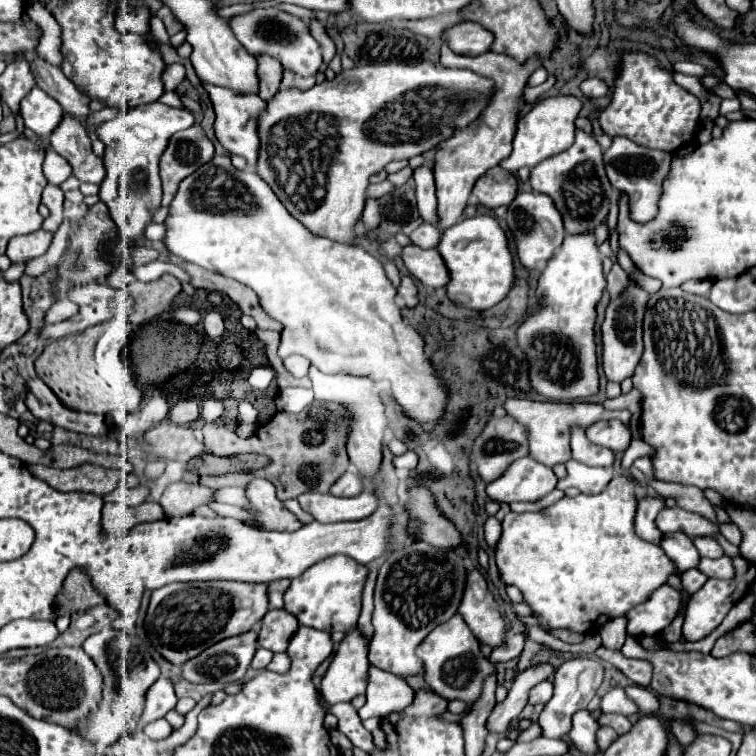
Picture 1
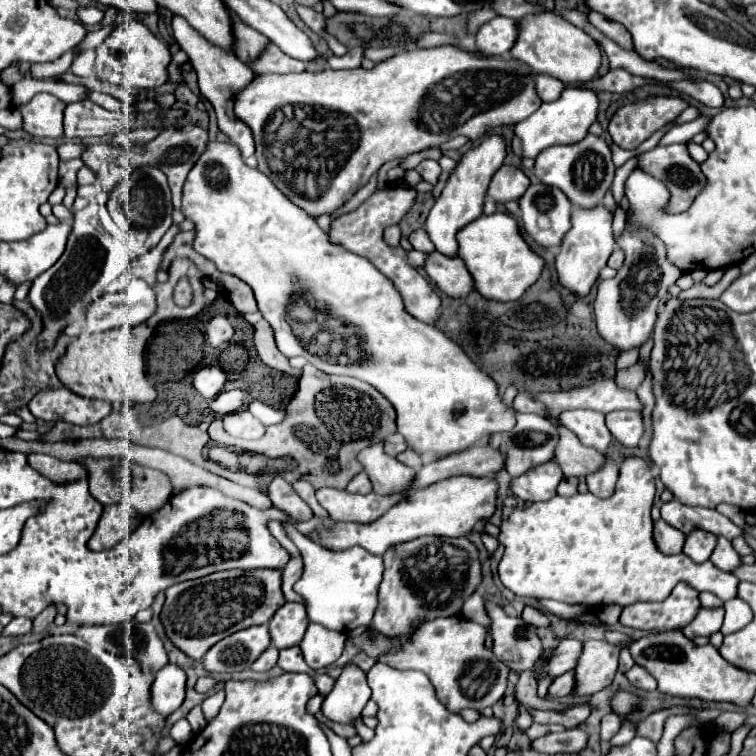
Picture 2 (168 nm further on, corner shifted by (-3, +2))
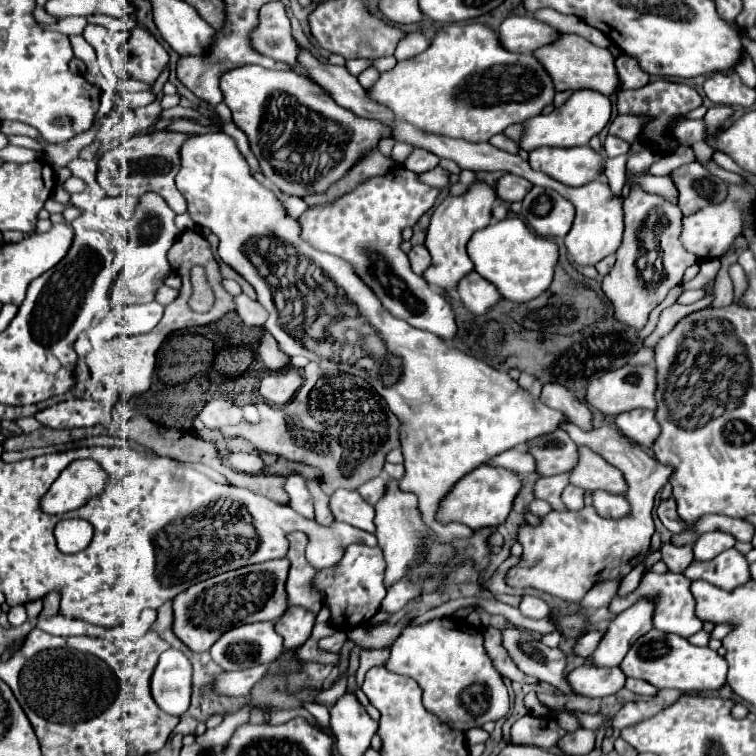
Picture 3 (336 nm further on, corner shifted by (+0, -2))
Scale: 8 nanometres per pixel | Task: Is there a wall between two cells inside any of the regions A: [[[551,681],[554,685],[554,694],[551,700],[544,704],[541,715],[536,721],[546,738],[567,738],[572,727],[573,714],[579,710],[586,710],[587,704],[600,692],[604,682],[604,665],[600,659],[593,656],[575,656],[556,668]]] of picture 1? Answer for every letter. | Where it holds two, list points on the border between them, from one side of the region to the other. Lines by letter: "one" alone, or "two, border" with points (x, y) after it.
A: one

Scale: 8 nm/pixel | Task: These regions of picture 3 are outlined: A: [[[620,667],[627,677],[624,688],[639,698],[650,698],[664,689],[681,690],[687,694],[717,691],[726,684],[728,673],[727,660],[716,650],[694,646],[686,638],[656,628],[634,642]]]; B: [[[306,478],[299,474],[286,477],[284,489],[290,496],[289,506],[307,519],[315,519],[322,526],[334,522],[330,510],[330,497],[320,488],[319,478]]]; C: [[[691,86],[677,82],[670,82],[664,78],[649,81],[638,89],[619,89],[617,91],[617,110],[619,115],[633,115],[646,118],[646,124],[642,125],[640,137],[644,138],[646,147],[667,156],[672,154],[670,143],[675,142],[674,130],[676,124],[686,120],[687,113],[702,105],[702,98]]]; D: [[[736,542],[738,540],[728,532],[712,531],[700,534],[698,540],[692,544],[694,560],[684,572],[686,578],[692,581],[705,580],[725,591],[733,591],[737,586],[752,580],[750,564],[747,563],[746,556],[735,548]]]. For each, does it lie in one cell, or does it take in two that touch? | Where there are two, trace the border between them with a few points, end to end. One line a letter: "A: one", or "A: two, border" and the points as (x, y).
A: two, border (627, 677), (645, 679), (658, 690)
B: two, border (309, 478), (307, 488), (313, 499), (314, 518)
C: one
D: two, border (734, 547), (725, 549), (708, 560), (694, 559)

